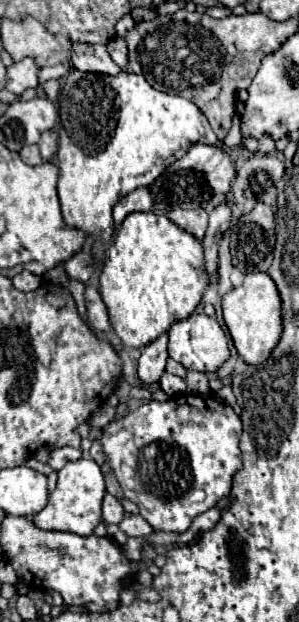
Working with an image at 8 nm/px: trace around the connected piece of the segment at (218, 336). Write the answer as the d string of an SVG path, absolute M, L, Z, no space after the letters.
M191 314L187 320L181 320L169 328L169 356L181 362L187 370L197 372L217 372L225 360L229 360L227 336L217 324L215 318L207 314Z

